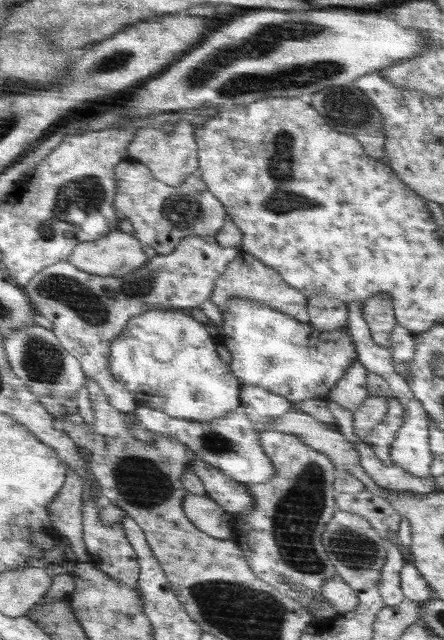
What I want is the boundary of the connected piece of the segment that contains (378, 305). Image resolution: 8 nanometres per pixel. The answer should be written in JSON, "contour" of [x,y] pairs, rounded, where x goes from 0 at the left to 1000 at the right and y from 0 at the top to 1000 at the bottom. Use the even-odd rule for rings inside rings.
{"contour":[[[856,456],[838,469],[822,472],[818,497],[829,506],[838,533],[847,534],[847,539],[869,541],[883,547],[874,528],[896,505],[887,475],[883,475],[883,463]]]}

